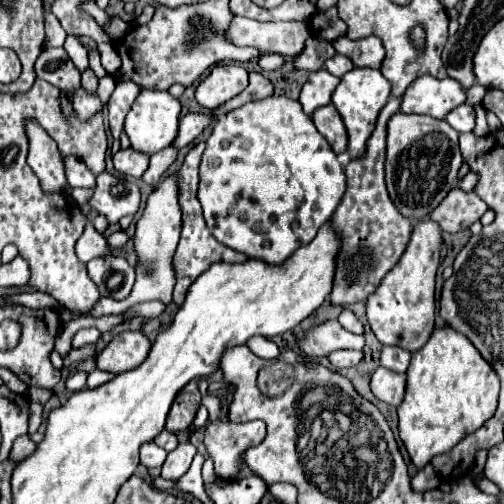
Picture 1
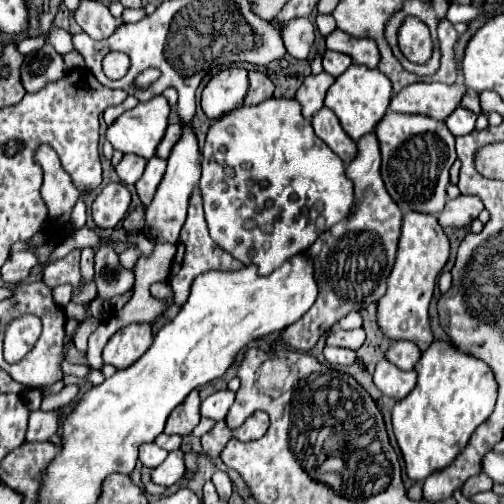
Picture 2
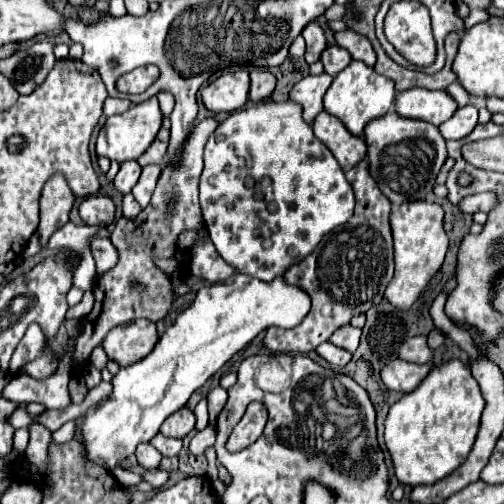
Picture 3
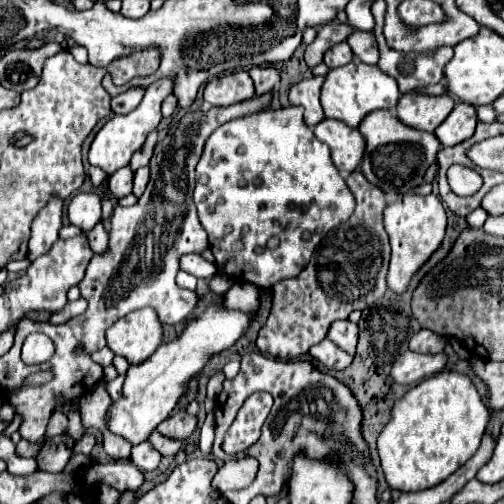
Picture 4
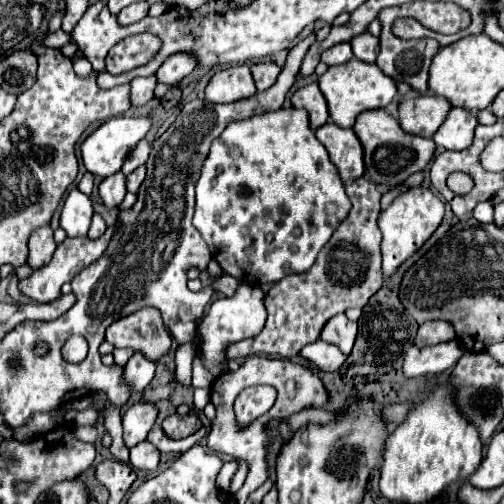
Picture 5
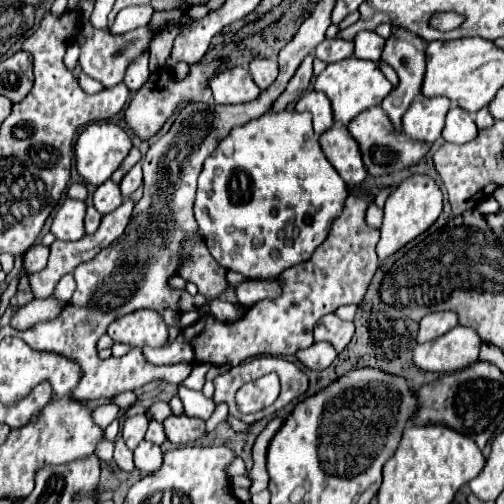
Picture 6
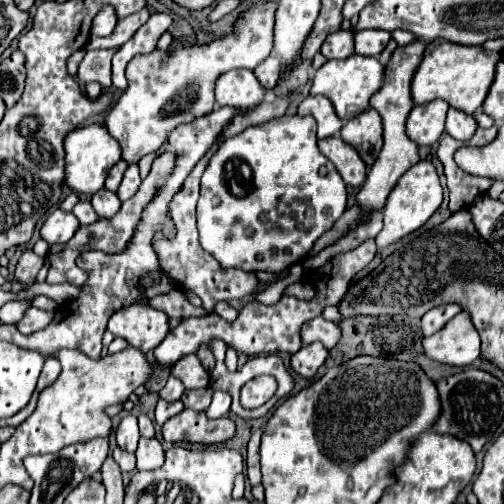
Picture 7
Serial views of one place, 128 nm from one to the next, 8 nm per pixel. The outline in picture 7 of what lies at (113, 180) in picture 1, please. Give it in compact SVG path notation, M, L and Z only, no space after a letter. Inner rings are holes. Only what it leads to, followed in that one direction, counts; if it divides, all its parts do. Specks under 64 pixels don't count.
M56 208L46 218L40 234L48 244L56 244L56 242L68 242L78 228L80 228L80 222L76 220L76 216L72 212L64 212L64 210Z

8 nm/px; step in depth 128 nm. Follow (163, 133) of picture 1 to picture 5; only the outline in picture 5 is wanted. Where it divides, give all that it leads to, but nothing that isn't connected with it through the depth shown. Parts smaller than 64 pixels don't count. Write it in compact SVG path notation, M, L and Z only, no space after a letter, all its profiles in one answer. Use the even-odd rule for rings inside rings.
M176 54L176 56L170 56L162 66L160 70L156 72L156 78L158 78L158 84L168 84L168 86L176 86L180 84L196 66L196 58L194 56L188 56L188 54ZM118 116L118 118L106 120L98 130L94 130L82 142L82 162L84 162L86 170L90 170L92 174L102 176L102 178L116 174L122 168L128 154L148 134L150 126L152 126L152 116L146 116L146 118L122 118L122 116Z

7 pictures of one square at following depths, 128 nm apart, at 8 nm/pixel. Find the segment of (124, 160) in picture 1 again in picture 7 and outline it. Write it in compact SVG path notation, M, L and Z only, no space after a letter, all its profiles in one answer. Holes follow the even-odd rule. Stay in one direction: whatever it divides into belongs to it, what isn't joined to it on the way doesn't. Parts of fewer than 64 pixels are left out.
M106 188L98 190L94 196L92 196L92 206L96 210L96 214L100 218L112 218L118 210L120 210L120 200L116 196L116 192L110 192Z

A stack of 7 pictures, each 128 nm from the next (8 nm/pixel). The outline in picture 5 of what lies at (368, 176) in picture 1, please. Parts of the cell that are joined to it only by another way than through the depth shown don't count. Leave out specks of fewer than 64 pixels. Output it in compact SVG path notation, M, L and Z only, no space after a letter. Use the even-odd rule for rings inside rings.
M364 178L346 182L346 194L352 200L352 210L348 218L338 226L330 242L320 250L310 270L296 276L286 276L284 280L276 282L270 288L268 296L264 298L268 310L266 326L252 340L242 340L240 344L232 344L232 348L228 348L230 360L246 358L252 354L292 358L306 344L316 342L320 338L324 324L332 316L346 312L348 308L366 306L366 302L382 288L384 282L382 254L380 254L382 232L378 228L382 194L376 190L374 182L368 182ZM336 282L350 282L350 286L336 284Z

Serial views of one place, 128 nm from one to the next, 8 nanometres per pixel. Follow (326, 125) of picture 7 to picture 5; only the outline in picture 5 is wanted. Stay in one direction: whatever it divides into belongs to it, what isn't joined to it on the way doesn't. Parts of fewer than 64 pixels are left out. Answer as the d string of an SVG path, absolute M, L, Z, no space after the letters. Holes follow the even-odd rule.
M310 82L302 88L298 88L292 96L292 106L304 108L310 116L310 128L316 130L328 122L328 106L326 98L322 96L318 82Z

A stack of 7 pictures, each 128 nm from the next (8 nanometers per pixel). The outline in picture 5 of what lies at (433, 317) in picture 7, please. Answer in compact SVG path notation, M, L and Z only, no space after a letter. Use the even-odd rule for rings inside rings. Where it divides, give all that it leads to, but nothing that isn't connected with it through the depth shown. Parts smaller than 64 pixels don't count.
M432 320L418 328L414 344L418 348L424 348L424 346L436 346L442 342L450 342L454 338L456 338L456 334L452 332L452 324L444 324L442 320Z

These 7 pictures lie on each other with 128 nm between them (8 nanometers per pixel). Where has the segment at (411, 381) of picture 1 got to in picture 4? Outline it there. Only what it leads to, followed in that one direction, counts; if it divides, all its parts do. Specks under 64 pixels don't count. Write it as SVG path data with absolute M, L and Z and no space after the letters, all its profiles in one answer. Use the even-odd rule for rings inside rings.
M438 372L416 384L396 400L390 420L378 436L380 464L390 488L418 492L444 482L474 456L488 420L490 412L466 374Z

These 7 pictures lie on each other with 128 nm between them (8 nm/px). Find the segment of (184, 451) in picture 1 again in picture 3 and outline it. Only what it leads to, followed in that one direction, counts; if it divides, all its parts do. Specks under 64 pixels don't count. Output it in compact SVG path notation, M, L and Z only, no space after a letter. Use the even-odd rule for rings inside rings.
M158 468L158 470L148 470L148 472L144 474L144 480L150 482L154 488L162 488L162 486L168 482L168 478L170 478L170 472L168 472L168 470L162 470L162 468Z

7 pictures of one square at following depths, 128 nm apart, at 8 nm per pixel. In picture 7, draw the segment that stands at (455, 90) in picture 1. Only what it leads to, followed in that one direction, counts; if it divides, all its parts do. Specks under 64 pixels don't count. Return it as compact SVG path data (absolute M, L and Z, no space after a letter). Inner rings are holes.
M432 100L422 106L414 106L408 122L406 122L406 134L412 142L418 146L432 146L438 142L438 138L444 132L444 120L448 112L446 100Z

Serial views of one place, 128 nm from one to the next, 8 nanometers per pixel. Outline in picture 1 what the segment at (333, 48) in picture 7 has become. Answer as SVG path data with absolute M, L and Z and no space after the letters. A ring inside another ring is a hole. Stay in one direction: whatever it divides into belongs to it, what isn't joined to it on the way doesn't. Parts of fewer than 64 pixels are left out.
M336 54L336 56L332 56L332 60L326 60L324 68L326 68L330 74L334 74L334 76L340 78L340 76L344 76L346 72L350 72L350 70L354 68L354 64L352 64L350 58L346 58L346 56L342 56L342 54Z

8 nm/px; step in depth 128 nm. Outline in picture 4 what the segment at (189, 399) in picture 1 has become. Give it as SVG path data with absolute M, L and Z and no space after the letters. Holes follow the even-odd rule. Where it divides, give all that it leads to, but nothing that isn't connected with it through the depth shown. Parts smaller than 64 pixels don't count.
M176 412L168 420L164 420L156 430L166 438L186 440L196 428L196 416L190 416L188 412Z

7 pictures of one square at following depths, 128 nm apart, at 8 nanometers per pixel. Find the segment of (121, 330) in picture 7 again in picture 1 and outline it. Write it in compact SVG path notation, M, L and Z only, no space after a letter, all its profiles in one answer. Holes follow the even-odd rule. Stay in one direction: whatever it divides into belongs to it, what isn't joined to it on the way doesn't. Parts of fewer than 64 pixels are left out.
M122 332L96 356L96 366L112 374L138 368L146 360L150 346L150 340L142 332Z

